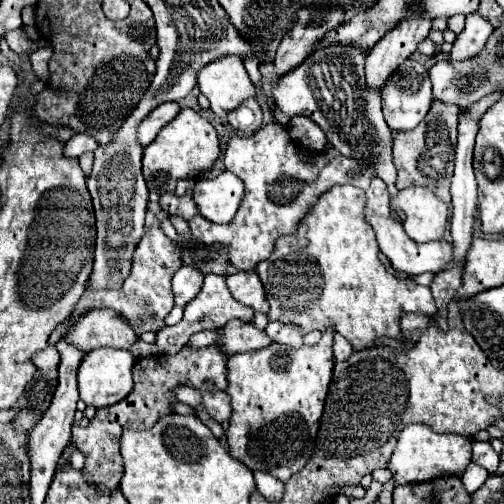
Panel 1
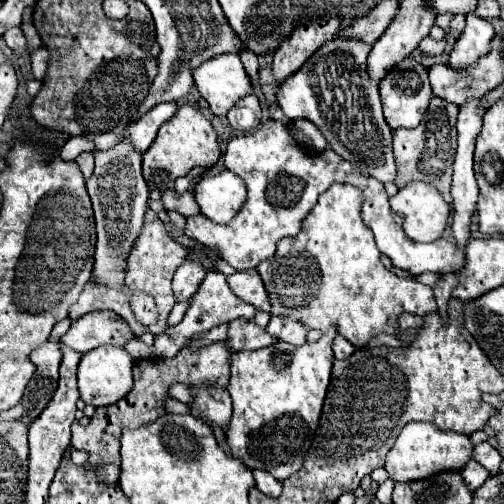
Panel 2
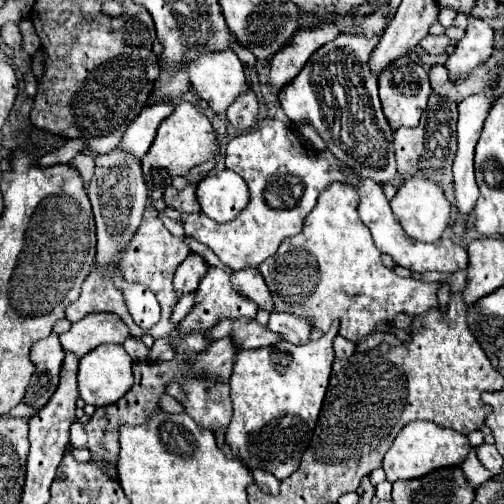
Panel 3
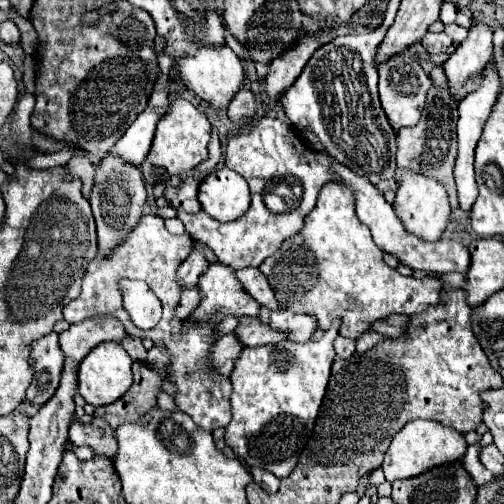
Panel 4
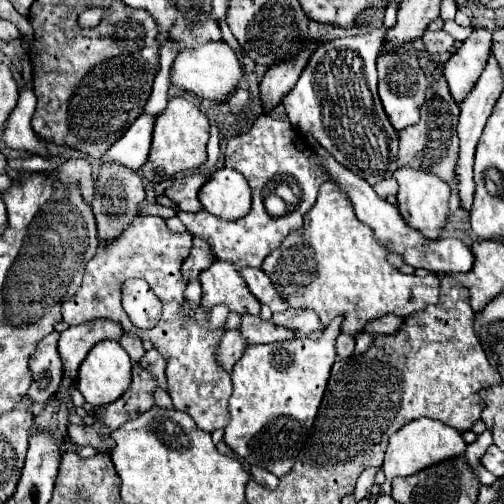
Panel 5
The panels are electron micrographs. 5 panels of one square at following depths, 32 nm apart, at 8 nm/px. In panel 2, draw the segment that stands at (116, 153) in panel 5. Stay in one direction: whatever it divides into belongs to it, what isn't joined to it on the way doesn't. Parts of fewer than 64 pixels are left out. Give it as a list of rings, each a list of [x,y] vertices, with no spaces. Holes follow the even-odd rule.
[[[166,102],[166,104],[158,104],[154,106],[150,112],[146,112],[132,128],[130,128],[130,138],[132,144],[136,146],[136,150],[144,152],[148,150],[148,146],[154,142],[160,126],[164,122],[168,122],[172,118],[172,114],[176,112],[178,104],[176,102]]]

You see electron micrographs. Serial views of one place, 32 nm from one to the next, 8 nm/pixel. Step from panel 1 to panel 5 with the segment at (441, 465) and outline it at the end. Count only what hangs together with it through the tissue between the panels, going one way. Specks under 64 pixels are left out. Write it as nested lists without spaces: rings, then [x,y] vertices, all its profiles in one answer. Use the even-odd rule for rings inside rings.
[[[418,418],[408,422],[404,428],[400,428],[396,434],[392,434],[386,450],[386,458],[382,464],[382,470],[386,474],[386,480],[394,480],[398,476],[412,476],[418,470],[424,470],[432,464],[450,460],[452,456],[460,456],[466,450],[466,442],[462,434],[438,420],[430,418]]]

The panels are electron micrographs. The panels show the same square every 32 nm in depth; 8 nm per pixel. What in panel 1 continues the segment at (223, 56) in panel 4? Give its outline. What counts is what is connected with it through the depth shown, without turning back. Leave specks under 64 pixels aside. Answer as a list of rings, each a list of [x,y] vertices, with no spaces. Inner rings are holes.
[[[226,56],[226,58],[220,58],[220,60],[204,66],[198,72],[198,86],[200,86],[200,92],[210,100],[210,110],[216,116],[228,116],[228,112],[236,110],[244,100],[256,96],[256,88],[248,78],[242,58],[238,58],[238,56]]]

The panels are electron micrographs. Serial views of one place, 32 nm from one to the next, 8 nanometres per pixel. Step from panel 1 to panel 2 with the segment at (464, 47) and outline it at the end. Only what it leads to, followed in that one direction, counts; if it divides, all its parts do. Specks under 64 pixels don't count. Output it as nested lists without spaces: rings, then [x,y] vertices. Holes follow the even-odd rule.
[[[468,14],[466,28],[458,36],[458,40],[450,52],[448,64],[454,68],[474,64],[484,52],[488,52],[488,44],[484,46],[484,42],[490,42],[492,36],[494,36],[494,28],[490,22],[486,22],[484,18],[480,18],[476,14]]]

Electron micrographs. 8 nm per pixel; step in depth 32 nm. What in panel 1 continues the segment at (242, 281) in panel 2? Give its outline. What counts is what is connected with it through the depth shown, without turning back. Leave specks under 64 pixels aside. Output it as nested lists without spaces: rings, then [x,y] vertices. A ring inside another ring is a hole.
[[[254,270],[230,274],[230,276],[226,276],[226,284],[228,284],[228,290],[232,292],[232,296],[240,304],[244,304],[256,312],[268,312],[264,288],[262,288],[262,282]]]

